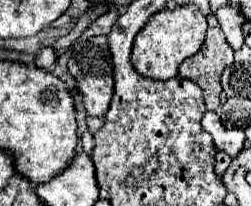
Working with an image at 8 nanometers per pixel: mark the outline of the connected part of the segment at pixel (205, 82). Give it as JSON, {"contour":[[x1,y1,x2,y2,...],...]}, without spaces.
{"contour":[[218,24,218,30,222,34,222,40,218,40,218,44,224,42,224,48,222,46,218,46,218,48,216,46,210,46,210,48,202,46,198,54,188,58,180,66,180,76,196,82,202,88,204,102,206,102,208,110,216,110,220,106,220,92,222,92,220,76,222,76,224,68,234,62,234,50,226,48,230,44,226,42,220,24]]}

